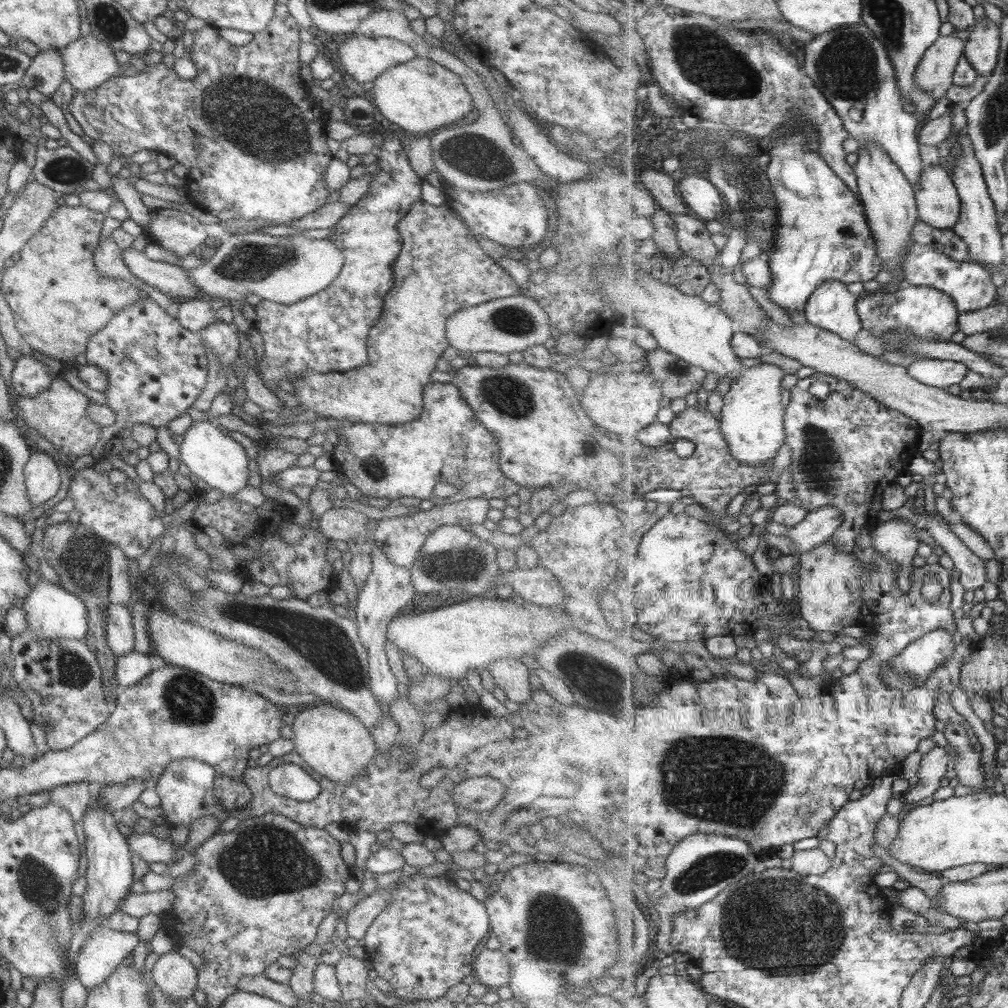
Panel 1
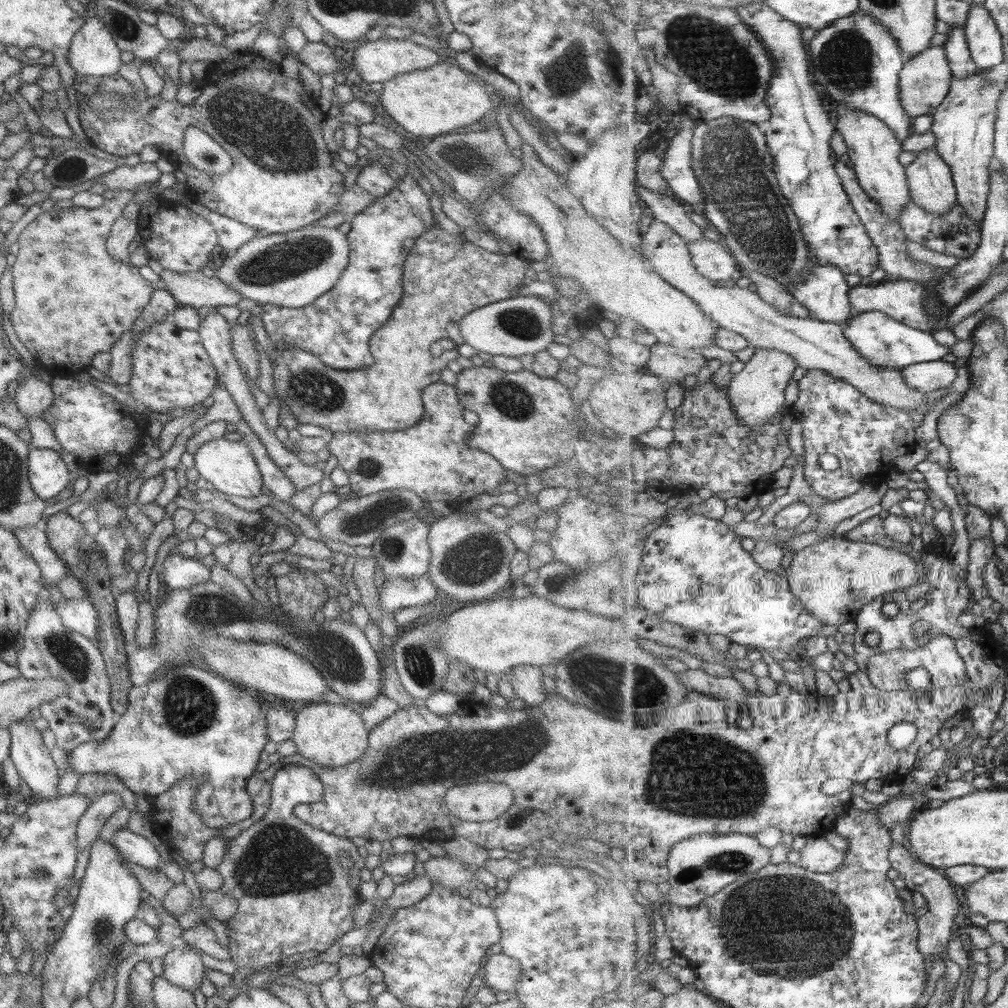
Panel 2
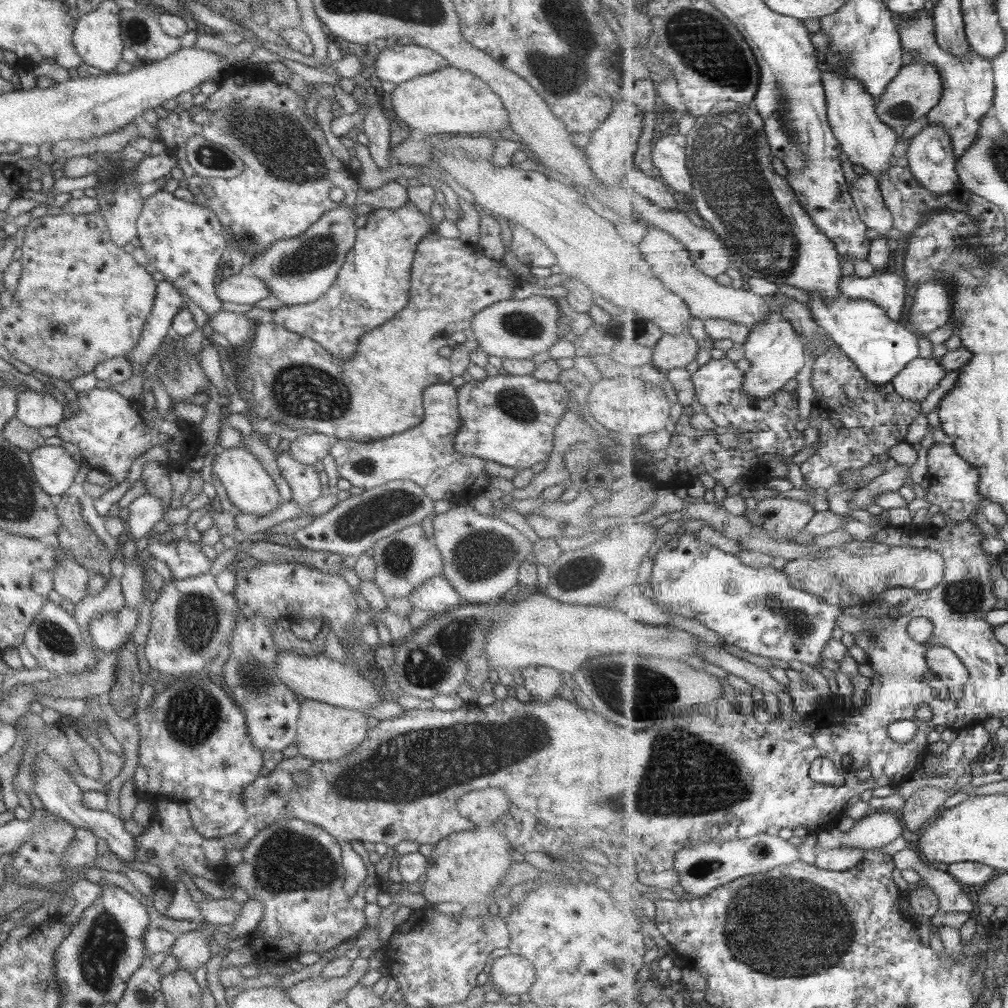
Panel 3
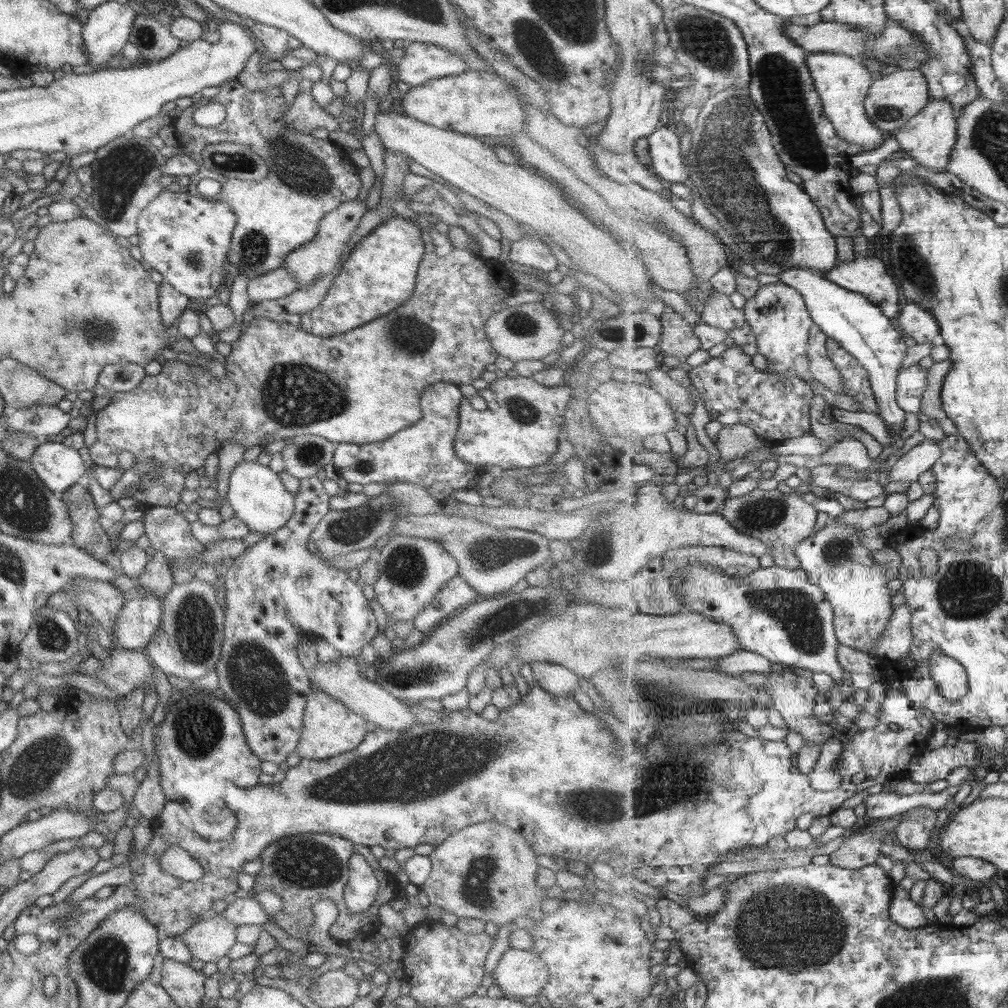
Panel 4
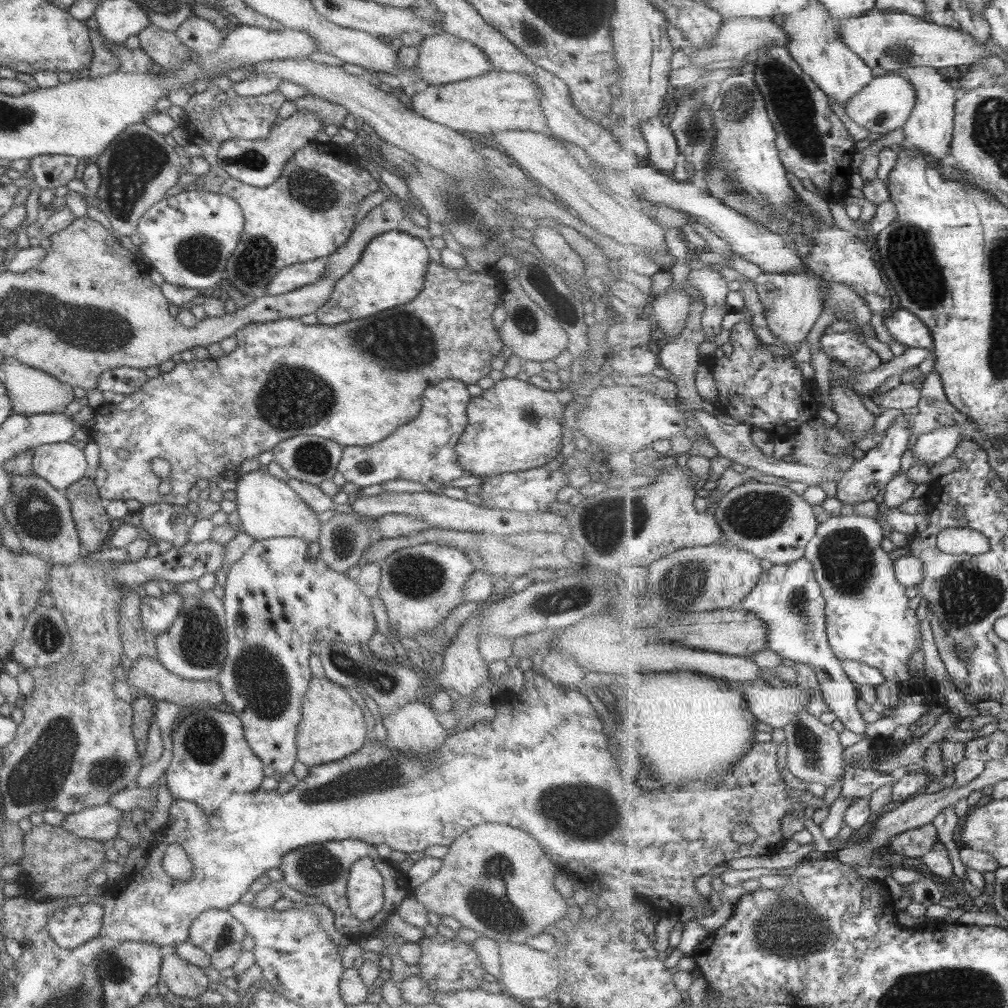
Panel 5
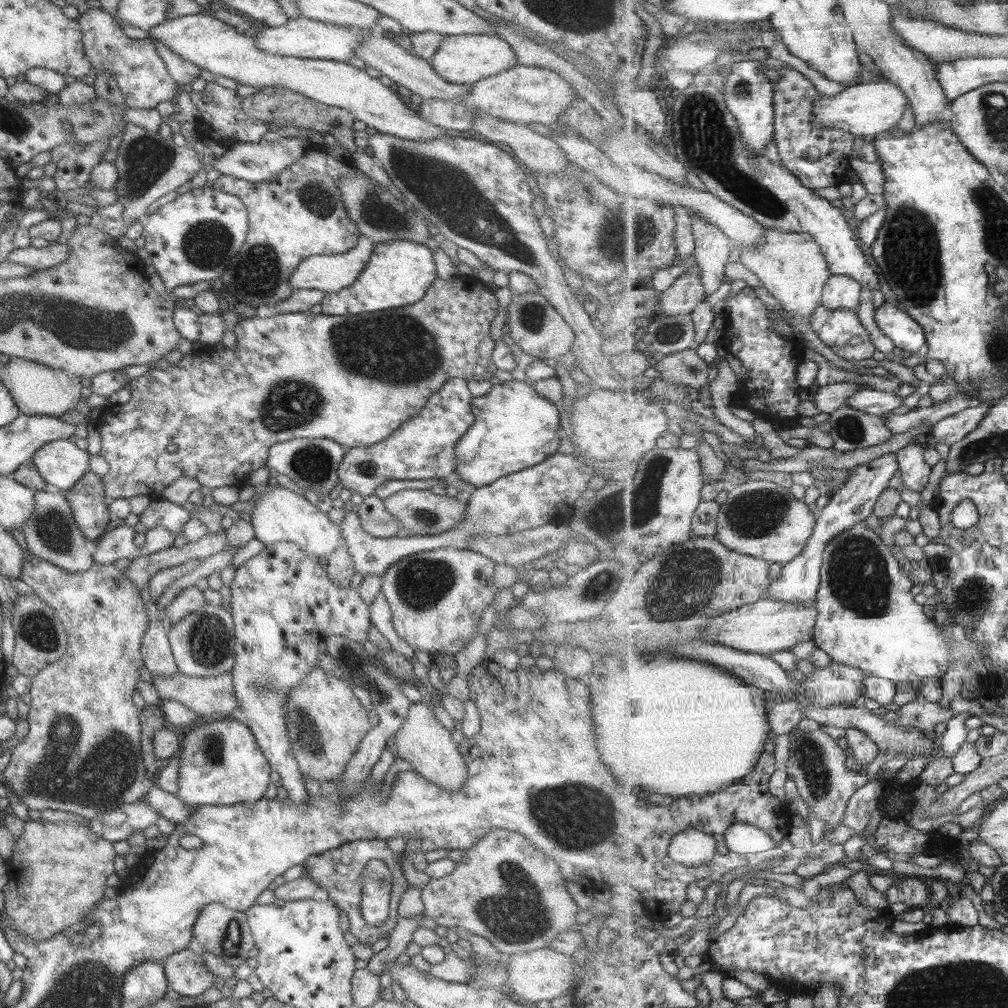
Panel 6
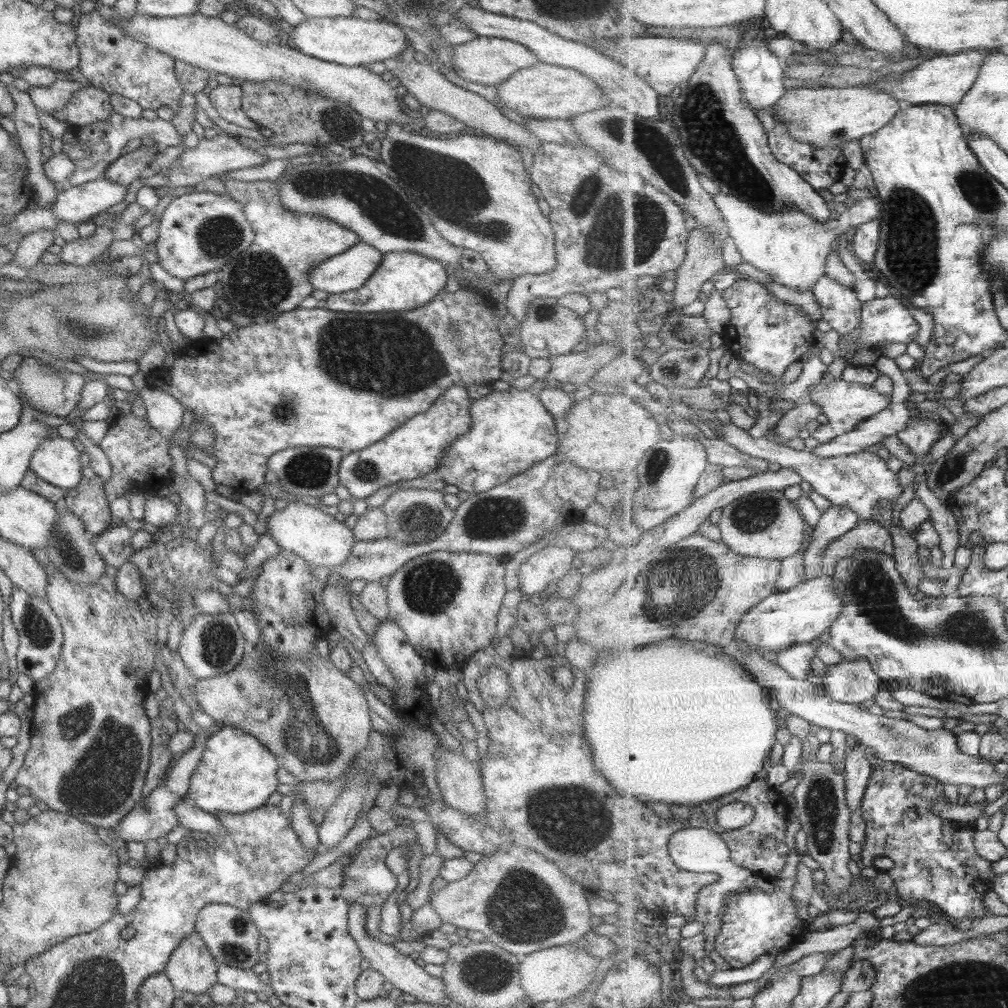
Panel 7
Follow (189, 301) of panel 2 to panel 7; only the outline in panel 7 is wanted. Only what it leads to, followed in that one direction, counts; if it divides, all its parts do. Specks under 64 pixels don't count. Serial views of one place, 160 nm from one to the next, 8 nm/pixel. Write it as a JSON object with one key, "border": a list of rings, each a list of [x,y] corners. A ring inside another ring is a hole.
{"border":[[[359,242],[312,268],[307,282],[313,290],[329,295],[355,291],[369,279],[379,266],[379,261],[381,254],[375,248]]]}

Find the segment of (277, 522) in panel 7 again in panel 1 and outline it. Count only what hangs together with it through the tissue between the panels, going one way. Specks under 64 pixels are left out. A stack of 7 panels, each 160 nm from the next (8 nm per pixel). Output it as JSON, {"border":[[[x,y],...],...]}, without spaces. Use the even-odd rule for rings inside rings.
{"border":[[[192,421],[185,433],[181,435],[182,441],[178,445],[179,457],[177,460],[183,462],[201,482],[205,482],[211,489],[219,490],[225,497],[235,494],[246,484],[250,476],[247,469],[248,457],[245,450],[235,440],[225,434],[216,423],[210,421]]]}

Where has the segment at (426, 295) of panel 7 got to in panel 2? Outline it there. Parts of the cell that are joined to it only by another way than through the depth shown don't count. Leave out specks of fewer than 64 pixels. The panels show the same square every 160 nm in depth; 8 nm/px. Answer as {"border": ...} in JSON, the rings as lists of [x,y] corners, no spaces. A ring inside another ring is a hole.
{"border":[[[401,174],[401,181],[396,182],[396,187],[383,196],[376,197],[362,212],[355,214],[349,222],[351,228],[345,234],[349,246],[347,266],[341,271],[337,282],[321,297],[313,300],[301,308],[281,308],[272,304],[260,305],[260,319],[267,338],[273,350],[299,350],[313,354],[321,364],[333,370],[363,369],[371,366],[371,356],[367,350],[367,338],[387,322],[393,306],[401,298],[401,264],[409,255],[413,241],[419,234],[429,231],[433,227],[433,216],[429,208],[429,199],[421,191],[415,177]]]}

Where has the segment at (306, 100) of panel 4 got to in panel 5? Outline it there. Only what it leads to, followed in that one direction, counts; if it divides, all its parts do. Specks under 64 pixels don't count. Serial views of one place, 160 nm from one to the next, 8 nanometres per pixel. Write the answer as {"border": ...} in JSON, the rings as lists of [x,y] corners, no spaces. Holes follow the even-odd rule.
{"border":[[[294,112],[270,129],[263,140],[224,140],[218,148],[216,162],[227,175],[243,184],[263,188],[269,186],[280,174],[284,164],[296,150],[314,142],[315,133],[321,130],[320,120],[310,112]]]}

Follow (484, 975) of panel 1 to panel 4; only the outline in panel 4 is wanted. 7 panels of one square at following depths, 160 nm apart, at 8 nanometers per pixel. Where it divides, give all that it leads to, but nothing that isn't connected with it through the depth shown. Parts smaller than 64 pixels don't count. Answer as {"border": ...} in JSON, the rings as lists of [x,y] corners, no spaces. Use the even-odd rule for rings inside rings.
{"border":[[[508,947],[492,970],[494,985],[505,998],[538,996],[549,976],[546,964],[531,951]]]}

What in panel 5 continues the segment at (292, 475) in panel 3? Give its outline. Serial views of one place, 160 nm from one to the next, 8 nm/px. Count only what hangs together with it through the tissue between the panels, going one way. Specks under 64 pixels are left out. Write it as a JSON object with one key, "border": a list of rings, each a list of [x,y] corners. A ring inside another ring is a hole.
{"border":[[[296,536],[253,541],[233,564],[225,568],[221,597],[225,619],[226,657],[217,679],[224,708],[240,721],[243,738],[254,756],[273,773],[286,775],[296,761],[295,736],[301,720],[301,700],[312,677],[308,665],[311,642],[339,641],[365,646],[375,634],[370,599],[361,594],[356,582],[346,573],[327,568],[323,561],[311,558],[308,543]]]}

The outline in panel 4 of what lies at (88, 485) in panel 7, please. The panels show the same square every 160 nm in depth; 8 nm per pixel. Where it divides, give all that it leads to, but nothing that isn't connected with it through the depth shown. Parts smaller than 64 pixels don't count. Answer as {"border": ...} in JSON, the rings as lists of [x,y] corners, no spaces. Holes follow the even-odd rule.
{"border":[[[75,483],[60,494],[60,498],[67,507],[72,522],[70,543],[106,563],[105,558],[111,553],[111,547],[107,533],[97,522],[98,509],[94,506],[87,489]]]}

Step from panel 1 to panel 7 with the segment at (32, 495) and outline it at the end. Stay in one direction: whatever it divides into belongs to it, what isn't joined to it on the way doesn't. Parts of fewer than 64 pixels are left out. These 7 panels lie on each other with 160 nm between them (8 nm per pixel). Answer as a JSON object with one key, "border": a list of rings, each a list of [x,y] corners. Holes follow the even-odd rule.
{"border":[[[45,437],[37,443],[27,467],[37,478],[66,491],[81,480],[80,454],[69,439]]]}

